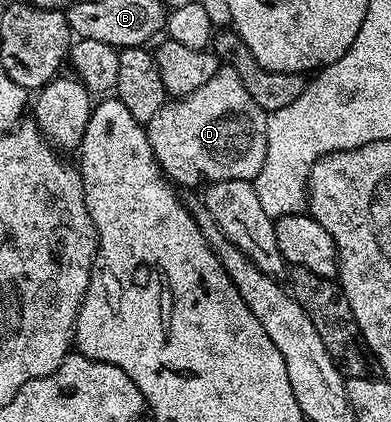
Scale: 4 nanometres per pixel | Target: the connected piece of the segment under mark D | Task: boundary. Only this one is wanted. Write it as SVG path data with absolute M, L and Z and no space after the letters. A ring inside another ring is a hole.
M228 66L218 67L215 78L211 78L195 90L195 94L187 94L180 98L170 99L151 118L147 125L149 141L153 157L156 158L161 171L174 185L185 190L197 190L224 180L248 180L252 182L263 170L263 158L267 158L267 122L269 117L247 94L247 86L239 82L239 74Z

